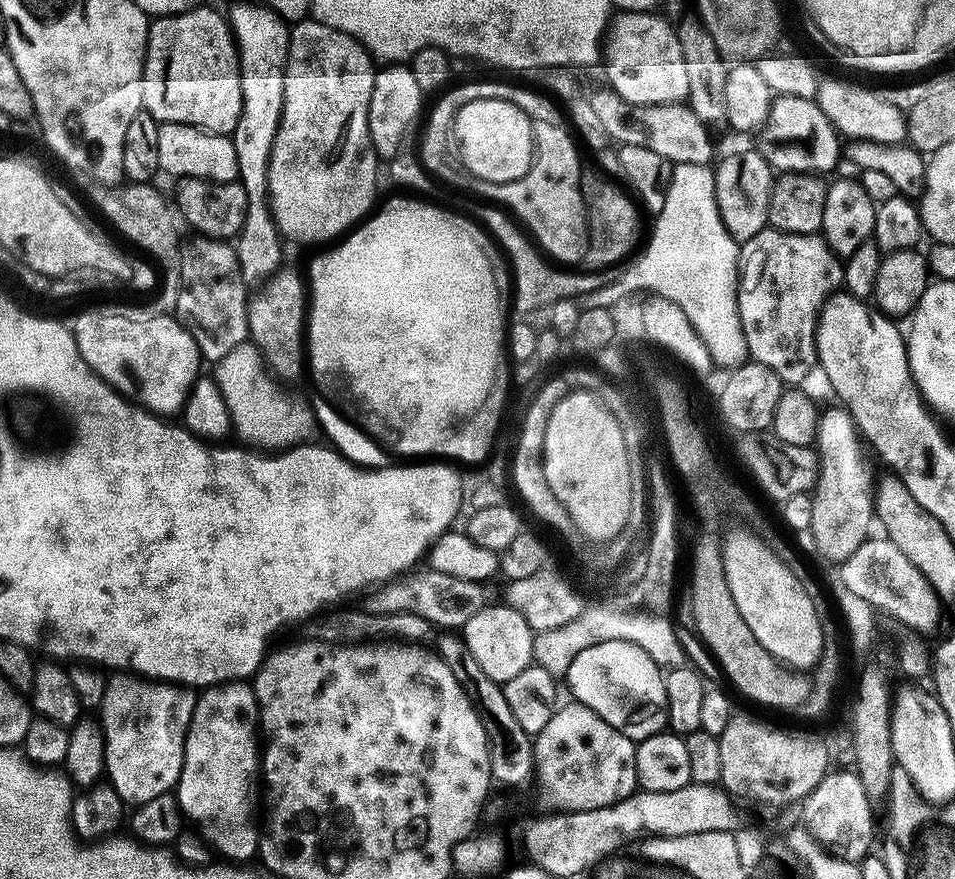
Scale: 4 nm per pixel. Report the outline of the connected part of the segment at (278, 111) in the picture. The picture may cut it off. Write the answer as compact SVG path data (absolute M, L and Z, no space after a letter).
M260 2L236 4L226 12L226 19L232 29L232 39L236 41L242 82L242 114L230 139L238 158L238 180L244 185L248 199L248 213L244 225L240 227L239 236L235 237L234 247L245 285L256 286L282 264L282 237L276 231L276 224L272 221L267 203L268 163L284 105L284 67L288 61L290 28L284 17Z

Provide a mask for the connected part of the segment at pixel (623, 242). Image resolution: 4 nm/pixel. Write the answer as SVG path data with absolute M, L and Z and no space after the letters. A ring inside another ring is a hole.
M592 176L588 180L587 177L582 187L585 203L590 209L590 239L582 264L588 270L604 270L607 269L607 264L616 264L623 256L628 256L635 250L636 243L640 240L641 209L637 201L627 191L624 193L612 180L603 180L600 176Z

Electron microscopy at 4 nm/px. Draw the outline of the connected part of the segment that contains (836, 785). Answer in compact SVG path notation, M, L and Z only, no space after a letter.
M829 772L802 802L803 827L816 843L826 848L846 848L862 841L872 832L873 805L865 794L857 773Z

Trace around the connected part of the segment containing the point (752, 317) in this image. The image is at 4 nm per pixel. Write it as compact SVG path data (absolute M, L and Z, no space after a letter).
M765 226L754 238L739 245L739 280L737 282L737 312L748 343L748 356L755 363L778 374L785 385L800 386L814 368L816 359L816 318L820 305L844 283L844 265L841 257L824 241L823 235L780 232Z

